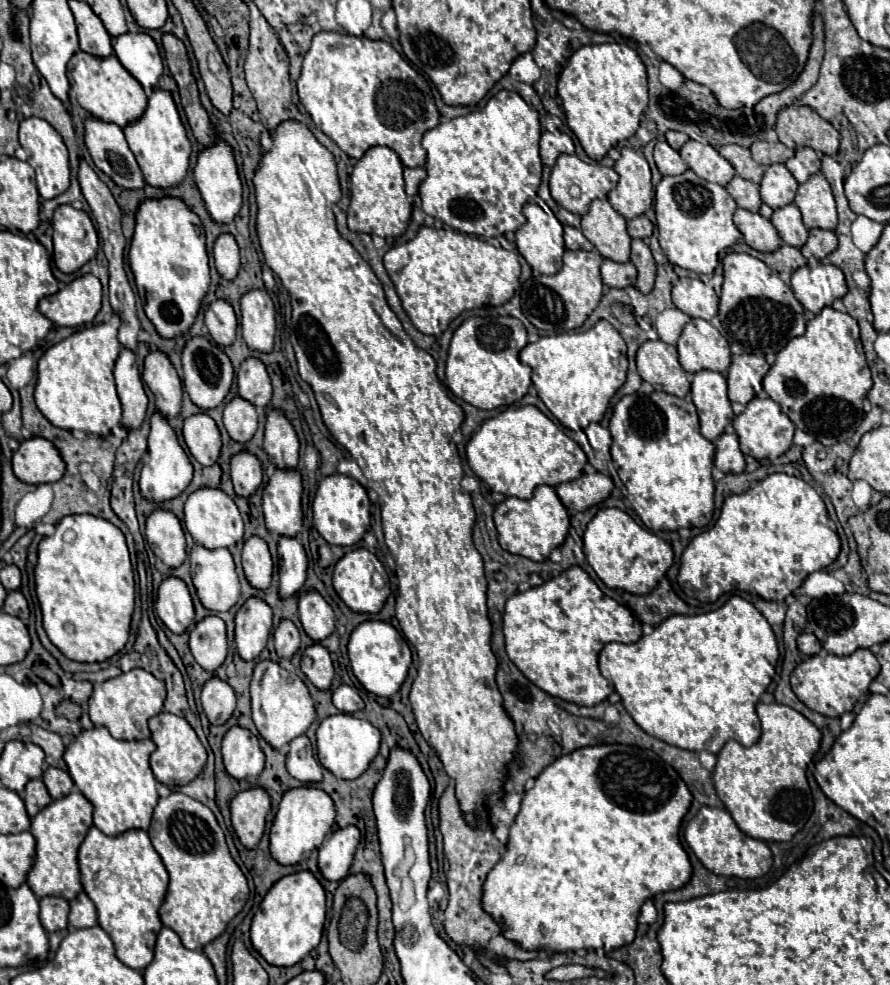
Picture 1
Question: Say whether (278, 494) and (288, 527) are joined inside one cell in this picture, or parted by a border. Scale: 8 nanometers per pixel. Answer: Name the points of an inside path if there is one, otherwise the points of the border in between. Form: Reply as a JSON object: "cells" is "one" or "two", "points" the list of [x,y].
{"cells":"one","points":[[282,511]]}

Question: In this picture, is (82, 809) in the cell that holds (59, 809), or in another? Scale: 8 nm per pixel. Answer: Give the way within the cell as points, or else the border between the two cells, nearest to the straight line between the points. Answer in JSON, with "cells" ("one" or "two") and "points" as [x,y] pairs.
{"cells":"one","points":[[63,804],[81,811]]}

